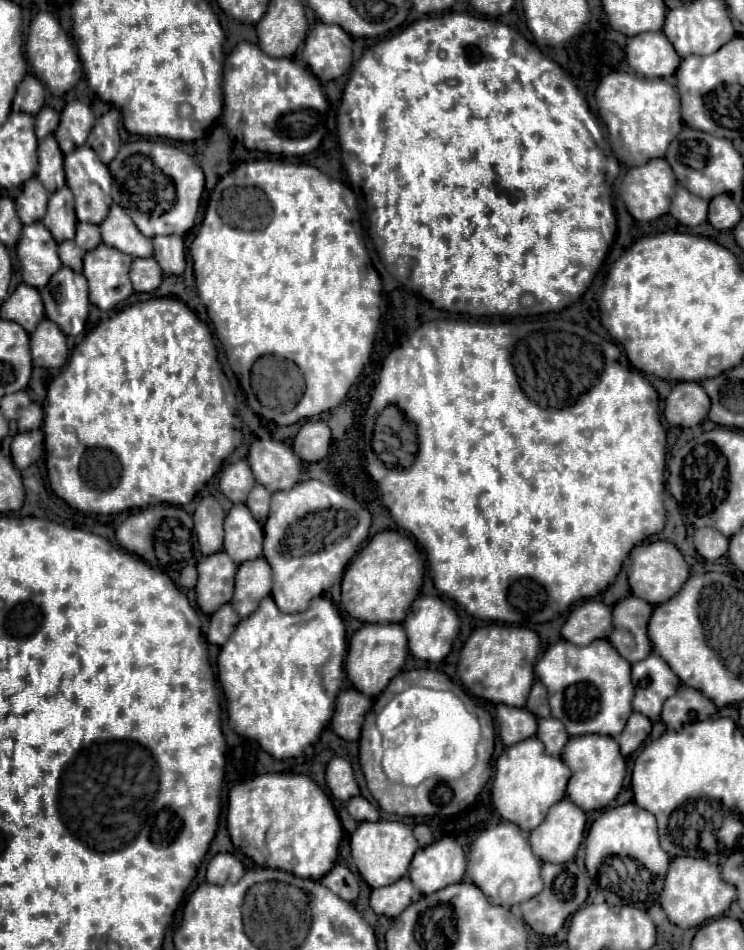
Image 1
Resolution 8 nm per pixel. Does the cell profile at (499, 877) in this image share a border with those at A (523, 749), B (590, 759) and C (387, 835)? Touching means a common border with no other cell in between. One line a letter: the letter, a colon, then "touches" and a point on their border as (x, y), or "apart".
A: touches (514, 824)
B: apart
C: apart

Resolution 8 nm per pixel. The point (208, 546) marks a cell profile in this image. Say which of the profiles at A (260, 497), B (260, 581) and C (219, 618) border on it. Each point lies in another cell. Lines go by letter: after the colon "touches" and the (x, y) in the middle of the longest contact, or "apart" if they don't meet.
A: apart
B: apart
C: apart

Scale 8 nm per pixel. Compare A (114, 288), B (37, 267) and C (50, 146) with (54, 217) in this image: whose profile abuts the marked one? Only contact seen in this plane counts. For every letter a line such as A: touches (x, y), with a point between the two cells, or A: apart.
A: apart
B: touches (49, 231)
C: touches (57, 189)

